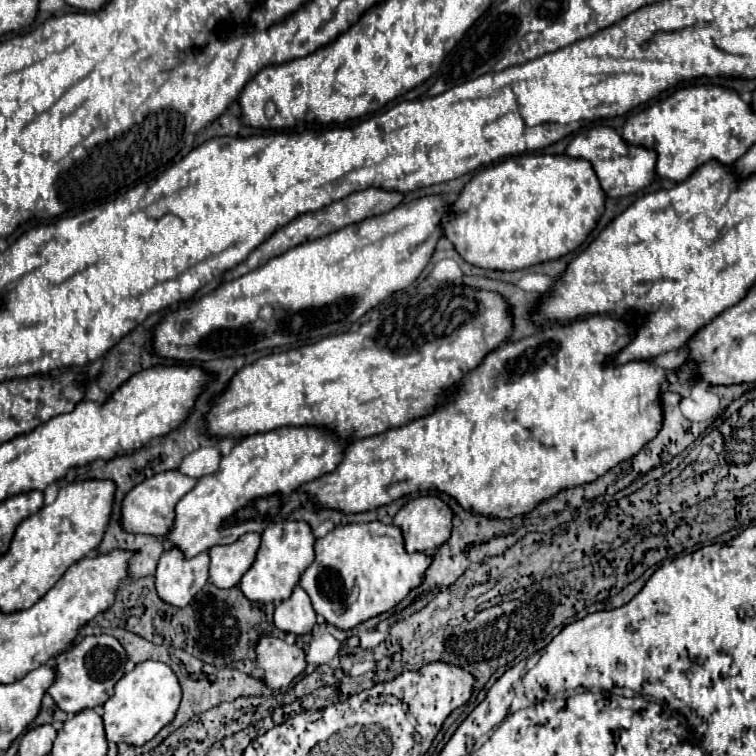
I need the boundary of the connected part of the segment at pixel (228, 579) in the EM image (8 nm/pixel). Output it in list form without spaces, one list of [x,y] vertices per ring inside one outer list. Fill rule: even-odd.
[[[259,533],[241,535],[231,545],[215,545],[209,549],[209,577],[217,587],[235,587],[255,561],[261,537]]]

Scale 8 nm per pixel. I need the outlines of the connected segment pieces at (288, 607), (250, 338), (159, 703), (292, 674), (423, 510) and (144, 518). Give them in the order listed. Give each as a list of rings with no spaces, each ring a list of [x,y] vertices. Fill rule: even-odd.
[[[295,587],[293,595],[275,607],[275,627],[293,635],[307,635],[315,625],[315,611],[309,595]]]
[[[425,195],[409,203],[401,203],[389,213],[353,223],[321,239],[301,243],[299,247],[293,247],[287,253],[267,261],[263,267],[219,285],[215,291],[197,299],[191,307],[165,315],[155,327],[155,353],[159,357],[185,363],[205,363],[227,355],[249,355],[273,347],[301,347],[327,335],[335,335],[343,331],[343,319],[345,327],[355,323],[385,297],[409,287],[421,275],[443,235],[441,217],[447,213],[447,209],[449,203],[443,195]]]
[[[143,661],[131,673],[125,673],[117,685],[115,695],[105,703],[103,723],[109,741],[141,747],[151,741],[171,719],[181,703],[181,687],[175,673],[165,663]]]
[[[261,635],[255,645],[255,661],[263,669],[261,681],[269,689],[287,687],[299,673],[303,673],[307,661],[299,645],[287,643],[277,637]]]
[[[421,495],[403,505],[393,523],[401,527],[409,553],[433,553],[451,537],[451,519],[453,511],[439,495]]]
[[[163,471],[159,475],[153,475],[151,479],[139,483],[133,491],[127,493],[127,499],[123,501],[123,529],[131,533],[143,533],[143,535],[167,535],[173,529],[175,521],[175,505],[177,501],[189,493],[197,485],[197,479],[183,475],[181,471]]]

